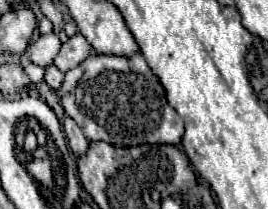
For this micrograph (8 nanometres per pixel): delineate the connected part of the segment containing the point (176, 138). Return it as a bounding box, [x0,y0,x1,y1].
[60,54,184,146]

